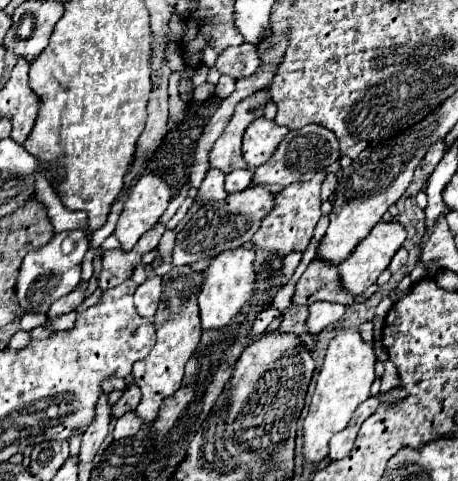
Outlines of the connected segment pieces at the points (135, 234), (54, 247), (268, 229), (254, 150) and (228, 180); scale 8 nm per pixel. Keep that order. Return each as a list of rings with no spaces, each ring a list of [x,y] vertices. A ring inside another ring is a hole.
[[[145,174],[133,186],[123,212],[117,220],[115,236],[123,250],[131,250],[141,234],[145,234],[167,210],[171,190],[159,174]]]
[[[69,230],[59,232],[53,236],[53,240],[33,252],[29,252],[19,268],[17,284],[15,284],[15,296],[19,306],[25,312],[37,312],[47,314],[49,306],[59,300],[61,296],[69,294],[81,280],[81,260],[87,252],[89,240],[85,230]]]
[[[317,172],[309,182],[289,184],[287,188],[283,188],[281,192],[275,194],[275,198],[273,198],[273,210],[261,220],[259,230],[251,238],[251,242],[259,250],[273,252],[279,258],[285,258],[291,252],[305,252],[307,250],[309,242],[313,240],[315,226],[317,226],[317,222],[321,218],[319,190],[321,190],[321,182],[323,182],[325,174],[327,172]]]
[[[257,118],[253,120],[243,136],[243,158],[251,168],[257,168],[257,164],[263,164],[273,148],[283,140],[283,136],[289,132],[285,126],[277,126],[273,120]]]
[[[245,168],[245,170],[233,170],[231,174],[225,176],[225,190],[229,194],[233,194],[237,190],[249,188],[251,186],[251,178],[253,178],[253,170],[249,170],[249,168]]]

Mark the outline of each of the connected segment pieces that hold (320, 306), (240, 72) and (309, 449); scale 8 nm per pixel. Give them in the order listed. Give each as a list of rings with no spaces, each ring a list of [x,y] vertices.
[[[313,302],[309,304],[309,316],[307,316],[307,328],[313,336],[317,336],[323,328],[331,326],[345,314],[347,306],[343,304],[331,304],[331,302]]]
[[[253,44],[229,46],[215,60],[215,70],[231,78],[251,76],[257,72],[259,66],[261,66],[261,58],[257,56],[257,48]]]
[[[359,330],[339,332],[331,340],[325,360],[323,360],[323,368],[317,378],[309,414],[303,422],[303,458],[305,458],[305,462],[319,464],[327,456],[327,450],[329,450],[327,444],[329,444],[331,436],[341,432],[349,424],[355,408],[371,396],[369,388],[375,380],[375,370],[373,370],[375,360],[377,358],[375,358],[373,346],[363,342]]]

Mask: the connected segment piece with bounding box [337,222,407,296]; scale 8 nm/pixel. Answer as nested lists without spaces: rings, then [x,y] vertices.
[[[379,222],[365,240],[361,240],[355,250],[351,252],[351,256],[347,260],[343,260],[337,268],[339,268],[339,280],[341,280],[341,288],[351,294],[351,296],[359,296],[363,294],[371,284],[377,282],[377,276],[389,266],[393,254],[403,246],[403,240],[407,238],[407,232],[401,224],[397,222]]]

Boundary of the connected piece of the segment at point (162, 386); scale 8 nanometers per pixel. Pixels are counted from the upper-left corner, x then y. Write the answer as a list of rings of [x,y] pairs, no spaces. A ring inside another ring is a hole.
[[[189,272],[189,274],[171,274],[163,284],[163,294],[159,308],[155,312],[155,328],[157,342],[153,350],[133,364],[135,384],[141,388],[141,402],[137,406],[137,416],[145,422],[153,422],[163,398],[171,396],[179,386],[185,372],[185,362],[197,348],[201,338],[201,320],[197,312],[197,296],[201,292],[201,284],[205,280],[205,272]]]

